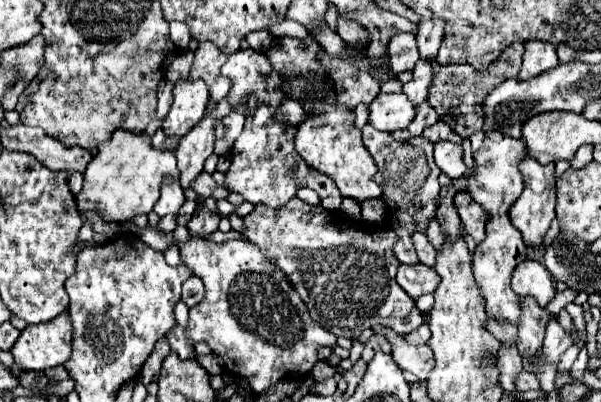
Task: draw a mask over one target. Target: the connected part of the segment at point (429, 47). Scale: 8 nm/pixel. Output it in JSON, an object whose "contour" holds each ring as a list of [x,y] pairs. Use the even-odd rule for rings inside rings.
{"contour":[[[422,20],[418,24],[418,48],[420,48],[420,58],[426,62],[432,62],[438,54],[438,46],[442,40],[442,20]]]}

